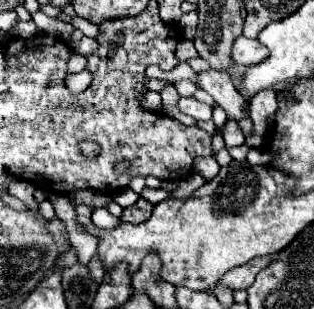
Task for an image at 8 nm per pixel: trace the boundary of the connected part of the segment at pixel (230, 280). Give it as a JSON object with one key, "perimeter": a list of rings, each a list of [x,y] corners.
{"perimeter":[[[267,255],[267,257],[257,257],[253,261],[249,261],[247,265],[241,265],[241,267],[235,267],[235,269],[229,269],[223,277],[221,277],[221,285],[237,291],[237,289],[247,289],[253,281],[255,281],[255,275],[265,267],[269,265],[269,261],[273,259],[275,255]]]}

